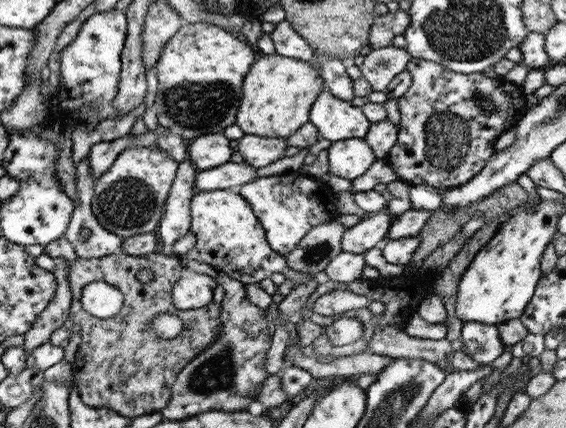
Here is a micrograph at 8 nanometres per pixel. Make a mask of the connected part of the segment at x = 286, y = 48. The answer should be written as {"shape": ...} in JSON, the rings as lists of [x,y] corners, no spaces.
{"shape":[[[287,20],[276,25],[270,38],[273,41],[276,54],[306,61],[314,70],[321,71],[317,67],[317,59],[313,56],[313,50]]]}

